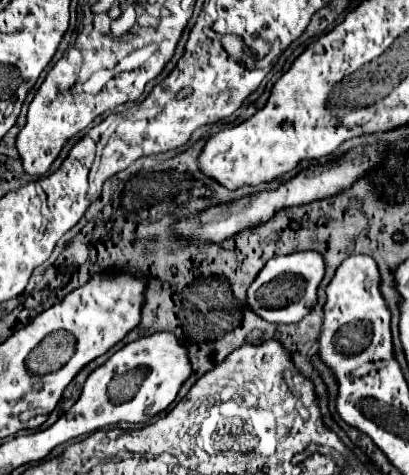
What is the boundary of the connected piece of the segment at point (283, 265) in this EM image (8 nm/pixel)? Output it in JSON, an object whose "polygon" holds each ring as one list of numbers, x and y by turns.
{"polygon":[[316,251,272,257,250,285,246,309,250,309,268,323,276,325,298,323,316,305,316,289,322,277,324,277,324,259]]}

